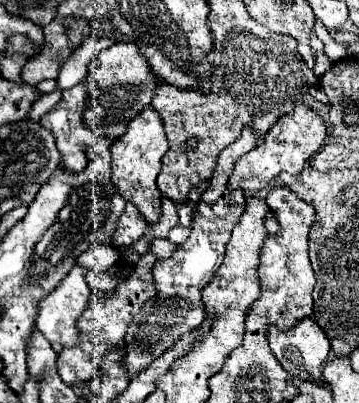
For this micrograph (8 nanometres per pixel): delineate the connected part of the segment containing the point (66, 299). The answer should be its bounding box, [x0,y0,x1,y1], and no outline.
[36,265,92,347]

